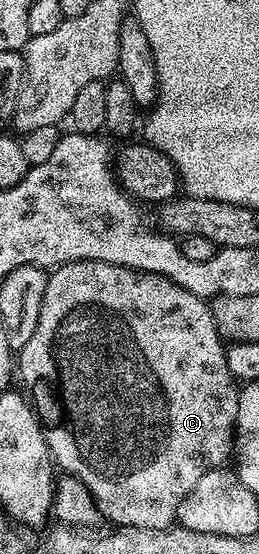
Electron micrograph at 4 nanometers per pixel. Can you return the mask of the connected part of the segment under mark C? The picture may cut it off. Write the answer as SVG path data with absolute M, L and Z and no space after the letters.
M74 261L55 268L48 276L46 297L42 297L38 329L34 329L34 337L30 337L30 341L26 341L18 353L18 379L32 387L30 402L40 426L44 428L44 440L48 442L55 466L59 470L61 467L61 472L87 483L92 498L105 516L128 515L127 522L142 529L173 526L186 493L190 493L190 489L202 481L207 471L223 468L227 464L224 462L227 459L229 462L233 454L241 388L230 373L225 340L218 333L211 306L194 293L182 289L182 285L174 285L174 281L161 275L110 265L106 261Z

